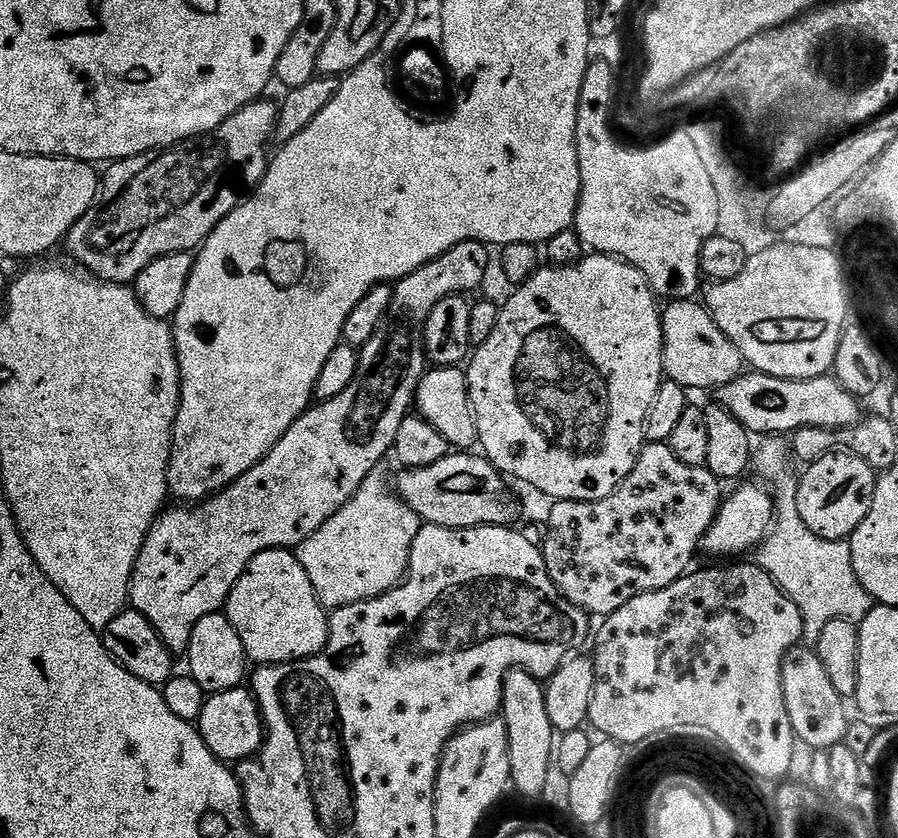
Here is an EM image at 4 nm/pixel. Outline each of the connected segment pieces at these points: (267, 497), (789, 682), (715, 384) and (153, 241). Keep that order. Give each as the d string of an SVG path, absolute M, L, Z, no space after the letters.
M467 240L458 246L454 246L446 254L434 258L426 266L414 270L414 274L396 281L392 289L390 306L386 310L374 338L370 338L370 342L366 342L366 346L359 349L360 357L358 358L358 370L354 374L354 382L350 382L350 386L346 386L346 390L342 390L342 394L338 394L338 398L313 403L308 411L303 412L296 419L294 426L290 426L290 430L286 430L286 434L270 450L270 454L263 456L253 468L246 470L246 474L242 474L242 478L238 478L230 486L226 486L222 491L209 496L207 500L199 501L195 506L176 506L180 508L172 509L169 507L157 516L156 521L152 523L152 529L148 532L146 542L138 554L138 562L134 566L134 574L132 575L132 584L128 587L128 599L131 607L145 616L150 622L150 626L154 626L154 630L158 630L162 642L168 647L169 651L173 654L187 653L190 638L194 634L194 626L198 626L198 622L202 622L202 618L221 611L227 605L228 595L234 590L238 578L242 578L246 566L250 566L250 562L258 554L275 548L295 550L299 544L306 542L306 538L310 538L310 534L314 534L322 526L326 526L326 522L330 522L330 518L334 518L334 514L338 514L338 510L342 510L342 506L346 506L346 502L350 502L350 498L354 498L354 494L362 486L366 477L381 467L380 459L392 452L394 438L398 438L398 426L402 426L404 419L413 411L416 391L426 371L424 324L430 318L430 310L434 310L434 306L438 306L438 302L442 302L442 298L457 294L469 294L468 292L474 291L476 287L477 291L486 280L484 271L488 268L488 252L489 249L485 245L478 243L476 240Z
M797 646L782 658L782 690L786 702L786 714L790 714L790 726L796 738L815 750L827 750L844 742L850 716L844 709L845 697L830 686L830 678L815 650L808 646Z
M695 299L674 300L667 305L668 309L666 307L663 309L660 326L664 335L664 375L667 379L678 382L678 386L682 386L685 390L693 390L692 388L719 390L722 386L737 380L745 371L744 355L730 342L730 338L726 338L726 334L722 334L707 307L703 303L696 303Z
M261 98L255 104L248 104L242 110L238 110L230 118L226 118L226 122L222 122L222 126L218 126L213 132L208 132L202 137L183 144L177 144L171 148L145 152L143 156L131 156L125 160L109 163L107 165L108 173L103 173L100 181L100 190L96 193L96 201L92 203L92 208L86 210L86 214L82 214L82 218L78 218L78 222L68 232L66 249L68 248L69 254L81 264L79 267L85 273L91 274L95 279L104 280L107 284L123 284L125 286L131 285L136 281L138 274L142 274L142 270L146 270L146 266L150 266L150 262L154 262L158 258L169 256L170 254L178 254L179 252L195 253L200 245L203 244L204 239L214 230L214 226L218 226L218 222L222 222L222 218L226 218L226 214L233 212L243 200L248 199L252 191L262 182L264 171L267 170L270 159L268 135L271 132L273 135L277 128L277 105L275 103L271 104L268 98Z

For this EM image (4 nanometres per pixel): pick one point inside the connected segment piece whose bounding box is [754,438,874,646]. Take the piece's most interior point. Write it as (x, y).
(817, 574)

